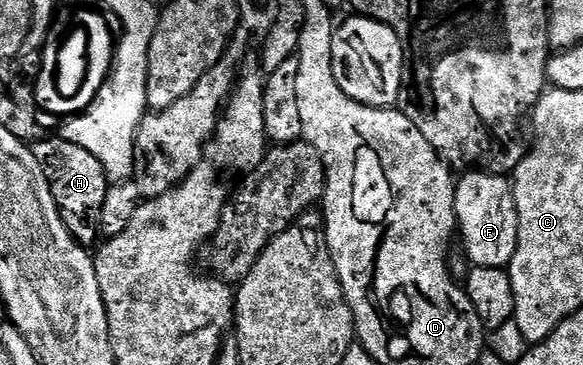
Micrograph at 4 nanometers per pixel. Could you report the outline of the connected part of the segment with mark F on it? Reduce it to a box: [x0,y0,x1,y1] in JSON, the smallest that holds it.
[455,172,519,268]

